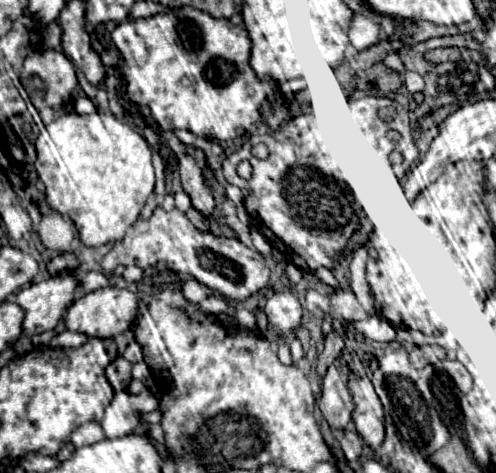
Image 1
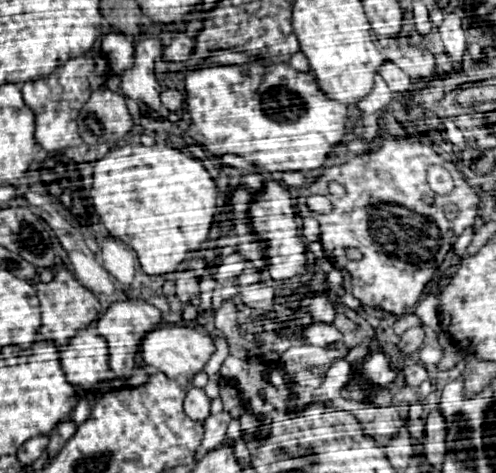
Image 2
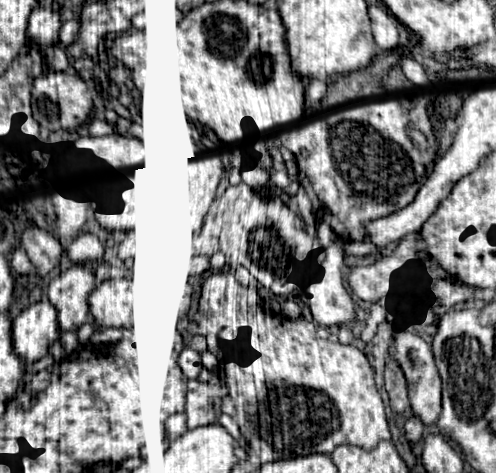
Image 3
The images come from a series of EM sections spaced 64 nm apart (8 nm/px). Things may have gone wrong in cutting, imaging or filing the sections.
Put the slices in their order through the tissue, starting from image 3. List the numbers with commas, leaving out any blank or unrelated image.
3, 1, 2

